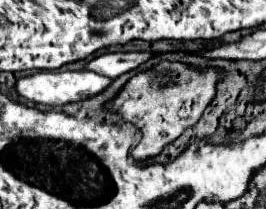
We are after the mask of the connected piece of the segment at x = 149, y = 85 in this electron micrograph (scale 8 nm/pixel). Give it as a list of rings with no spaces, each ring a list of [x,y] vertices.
[[[162,61],[160,65],[156,65],[154,71],[132,77],[122,89],[122,93],[110,103],[110,107],[122,109],[124,119],[132,123],[142,135],[134,149],[134,159],[144,161],[148,157],[158,155],[168,143],[176,141],[184,129],[192,127],[214,99],[216,81],[218,73],[214,69],[202,73],[184,63],[172,61]]]

